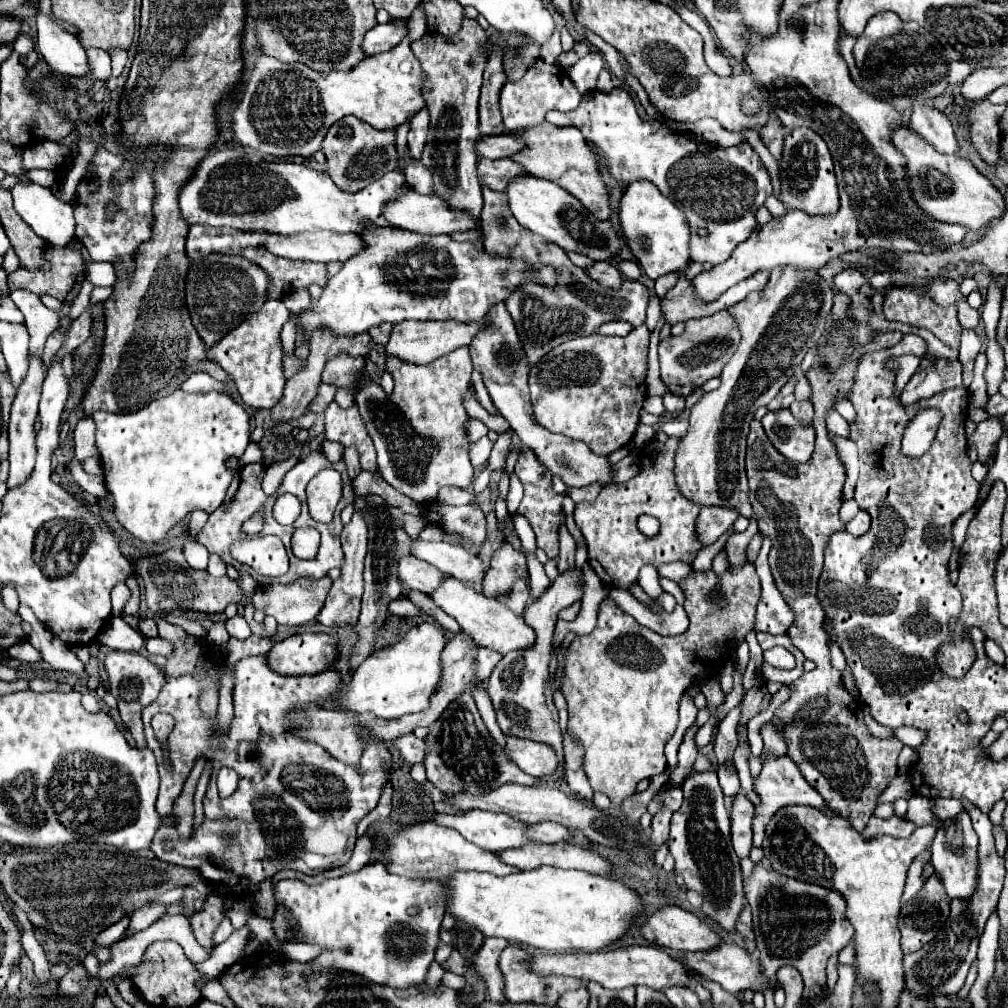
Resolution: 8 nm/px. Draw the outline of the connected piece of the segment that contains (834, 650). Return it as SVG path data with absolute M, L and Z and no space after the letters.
M834 644L830 646L830 662L832 666L838 670L838 672L844 672L846 670L846 660L844 660L844 654L840 652L840 648Z

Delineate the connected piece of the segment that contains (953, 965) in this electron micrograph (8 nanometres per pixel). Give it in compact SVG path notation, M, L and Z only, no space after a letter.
M962 798L962 804L964 804L966 812L970 814L974 830L980 838L980 844L978 844L978 886L970 898L950 900L950 918L944 922L944 926L934 936L934 940L924 944L920 950L904 956L904 986L910 994L916 994L916 996L932 998L936 994L952 996L952 994L960 992L960 988L964 986L968 968L970 968L972 960L976 958L982 928L984 928L990 912L998 904L1000 890L1002 890L1004 876L1006 876L1006 866L1004 866L1006 862L996 854L994 836L992 836L992 822L990 822L988 814L980 812L978 806L974 806L966 798Z

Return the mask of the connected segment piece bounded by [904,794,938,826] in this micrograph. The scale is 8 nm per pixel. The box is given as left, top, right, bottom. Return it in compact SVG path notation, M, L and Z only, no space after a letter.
M914 794L912 798L910 798L910 806L908 806L908 812L906 812L904 818L910 820L910 822L914 822L916 826L930 824L930 820L938 820L938 818L930 812L929 799L920 796L920 794Z

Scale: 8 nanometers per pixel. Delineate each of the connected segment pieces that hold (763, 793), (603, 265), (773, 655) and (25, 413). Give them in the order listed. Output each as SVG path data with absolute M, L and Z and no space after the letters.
M780 756L776 760L768 760L764 762L764 768L762 768L762 774L754 780L754 788L758 792L758 796L762 798L762 804L756 806L756 812L754 812L754 846L758 848L762 847L763 840L766 836L766 824L772 820L772 816L786 808L786 806L812 806L812 808L818 808L818 810L824 810L828 816L834 816L834 812L830 812L826 800L804 780L804 776L798 772L796 764L788 758L788 756Z
M596 262L592 268L586 268L586 274L590 274L592 280L598 280L600 284L606 284L610 288L618 288L618 284L622 282L620 270L608 262Z
M774 646L770 650L764 650L763 659L768 664L772 664L774 668L784 668L784 670L792 670L794 668L794 656L782 646Z
M30 356L30 370L26 374L26 380L22 382L22 388L18 388L18 394L12 404L12 416L10 416L10 474L8 474L8 488L16 488L24 484L30 478L30 472L34 470L34 456L36 456L36 444L34 444L34 422L38 416L38 402L40 402L40 390L44 382L42 372L42 360L38 356Z

